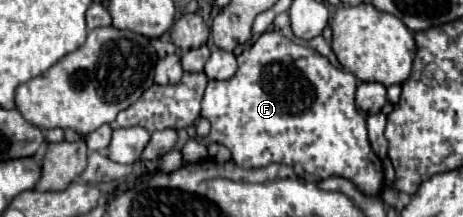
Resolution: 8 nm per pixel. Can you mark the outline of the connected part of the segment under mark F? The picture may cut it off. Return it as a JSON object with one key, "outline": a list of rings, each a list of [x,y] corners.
{"outline":[[[279,31],[263,33],[239,57],[239,69],[233,79],[209,81],[201,103],[201,115],[211,121],[211,131],[201,139],[203,145],[225,145],[233,161],[245,169],[285,163],[305,181],[321,181],[331,175],[347,177],[365,195],[377,195],[383,189],[383,167],[373,153],[367,137],[363,113],[355,105],[355,75],[341,71],[311,47],[299,47]]]}

